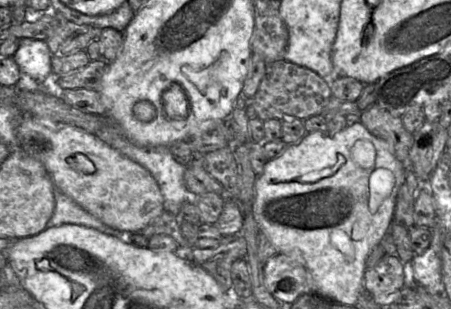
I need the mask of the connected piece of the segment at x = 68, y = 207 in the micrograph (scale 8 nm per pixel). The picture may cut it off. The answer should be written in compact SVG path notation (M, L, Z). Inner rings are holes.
M54 186L54 197L55 197L55 208L52 214L52 217L49 220L49 226L59 226L62 224L76 224L82 225L90 228L97 229L103 233L109 234L118 238L118 233L122 230L117 230L112 227L107 226L99 219L94 217L92 214L87 212L84 208L82 208L79 204L77 204L74 200L72 200L67 195L63 194L60 190L56 189Z

